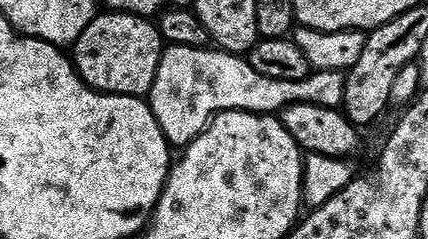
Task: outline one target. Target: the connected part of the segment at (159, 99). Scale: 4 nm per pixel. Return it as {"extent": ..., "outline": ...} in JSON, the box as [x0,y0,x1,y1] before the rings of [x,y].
{"extent":[148,44,347,147],"outline":[[[171,44],[160,59],[154,85],[148,94],[148,104],[171,146],[185,147],[198,138],[220,113],[241,111],[278,115],[296,103],[316,103],[320,107],[342,109],[346,103],[347,80],[345,72],[314,71],[303,81],[277,81],[260,75],[245,56],[224,53],[217,47],[197,49],[191,45]]]}

